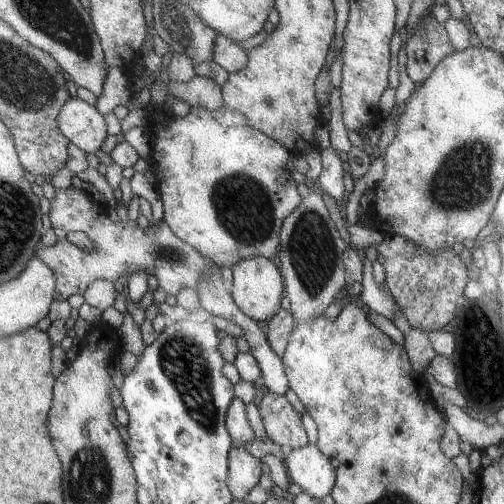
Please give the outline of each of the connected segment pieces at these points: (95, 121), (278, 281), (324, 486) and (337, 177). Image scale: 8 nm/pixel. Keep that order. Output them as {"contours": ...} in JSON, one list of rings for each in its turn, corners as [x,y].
{"contours":[[[[72,97],[60,109],[59,129],[85,153],[100,150],[106,138],[106,124],[102,114],[94,105],[79,98]]],[[[264,257],[244,259],[231,268],[233,272],[232,298],[238,308],[255,321],[264,326],[264,320],[278,313],[278,302],[282,300],[284,283],[280,270],[276,268],[274,260]]],[[[308,443],[308,446],[292,449],[292,452],[285,456],[284,464],[286,464],[289,479],[298,484],[312,498],[320,500],[331,494],[332,488],[335,486],[336,469],[335,466],[332,466],[330,460],[326,458],[326,454],[320,452],[318,445]]],[[[334,144],[319,149],[322,161],[322,172],[319,174],[318,182],[326,194],[338,201],[346,201],[347,193],[344,188],[344,170],[342,159]]]]}

